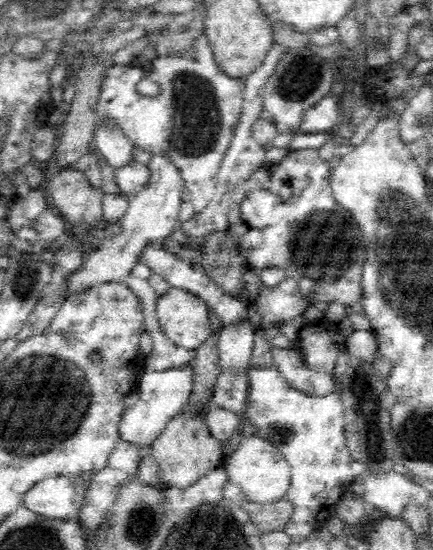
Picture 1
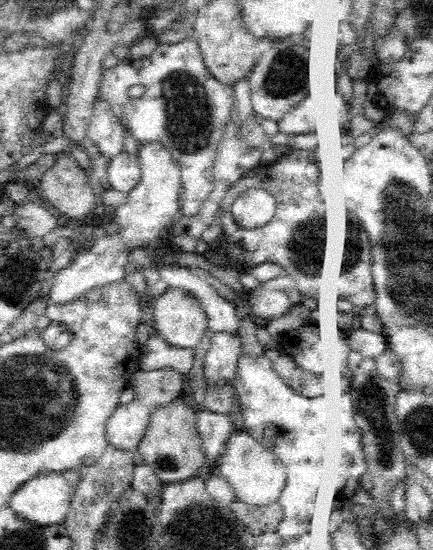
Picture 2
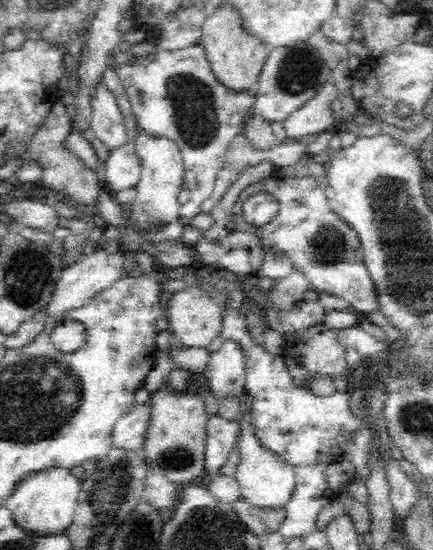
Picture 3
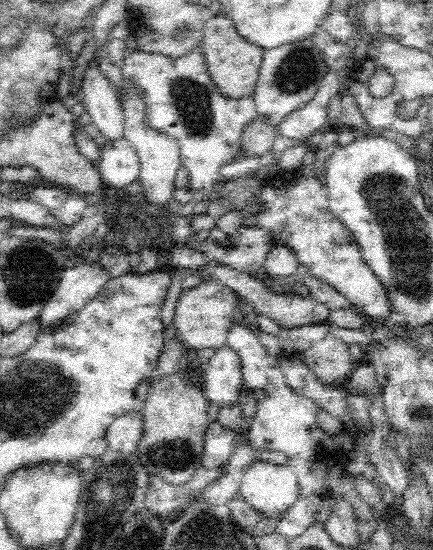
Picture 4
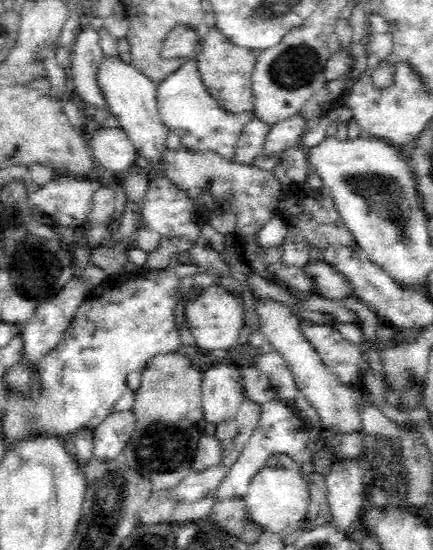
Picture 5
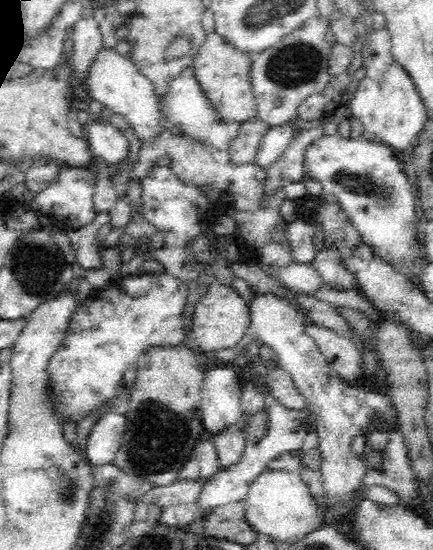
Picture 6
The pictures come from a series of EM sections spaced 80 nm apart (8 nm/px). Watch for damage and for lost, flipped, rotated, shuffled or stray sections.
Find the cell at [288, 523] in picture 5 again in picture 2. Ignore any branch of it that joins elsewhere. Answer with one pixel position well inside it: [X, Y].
[259, 478]

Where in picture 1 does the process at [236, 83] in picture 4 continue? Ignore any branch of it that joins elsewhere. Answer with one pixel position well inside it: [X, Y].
[240, 36]

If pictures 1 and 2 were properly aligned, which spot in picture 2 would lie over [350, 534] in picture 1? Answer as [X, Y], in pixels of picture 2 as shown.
[358, 534]

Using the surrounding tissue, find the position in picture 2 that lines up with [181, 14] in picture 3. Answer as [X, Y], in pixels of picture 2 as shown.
[174, 14]

